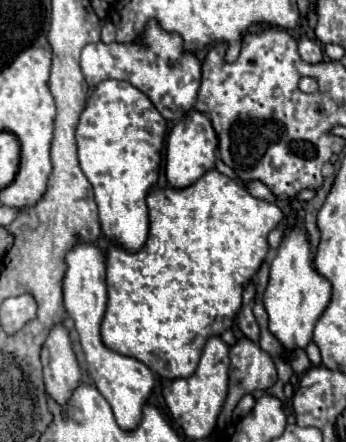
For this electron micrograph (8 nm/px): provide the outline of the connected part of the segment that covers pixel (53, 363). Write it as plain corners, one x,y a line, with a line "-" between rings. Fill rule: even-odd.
54,326
46,338
42,346
42,366
48,396
64,406
82,382
82,372
64,326

